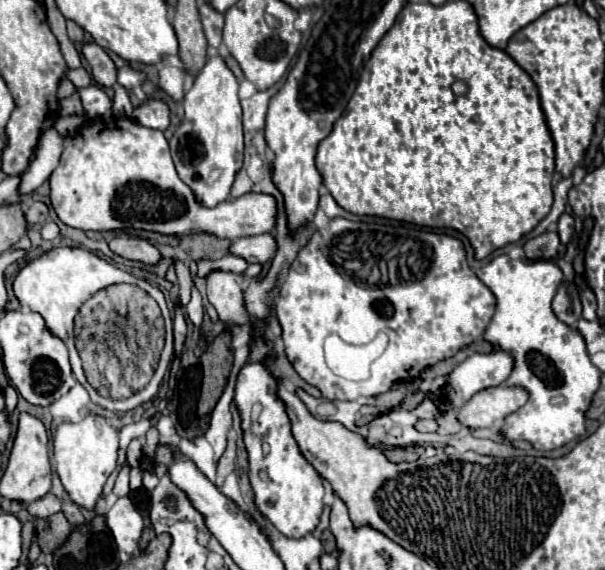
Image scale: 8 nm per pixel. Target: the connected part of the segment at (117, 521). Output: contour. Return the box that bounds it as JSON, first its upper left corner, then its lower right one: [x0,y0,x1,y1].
[106,497,145,553]

